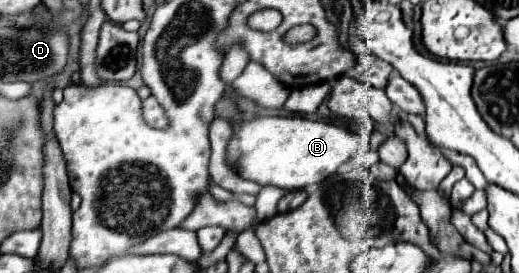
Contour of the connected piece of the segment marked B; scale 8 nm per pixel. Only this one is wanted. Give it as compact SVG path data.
M259 117L239 123L239 133L235 125L235 135L227 149L227 161L245 179L295 191L325 181L339 165L367 149L369 139L333 123L311 121L305 117Z

